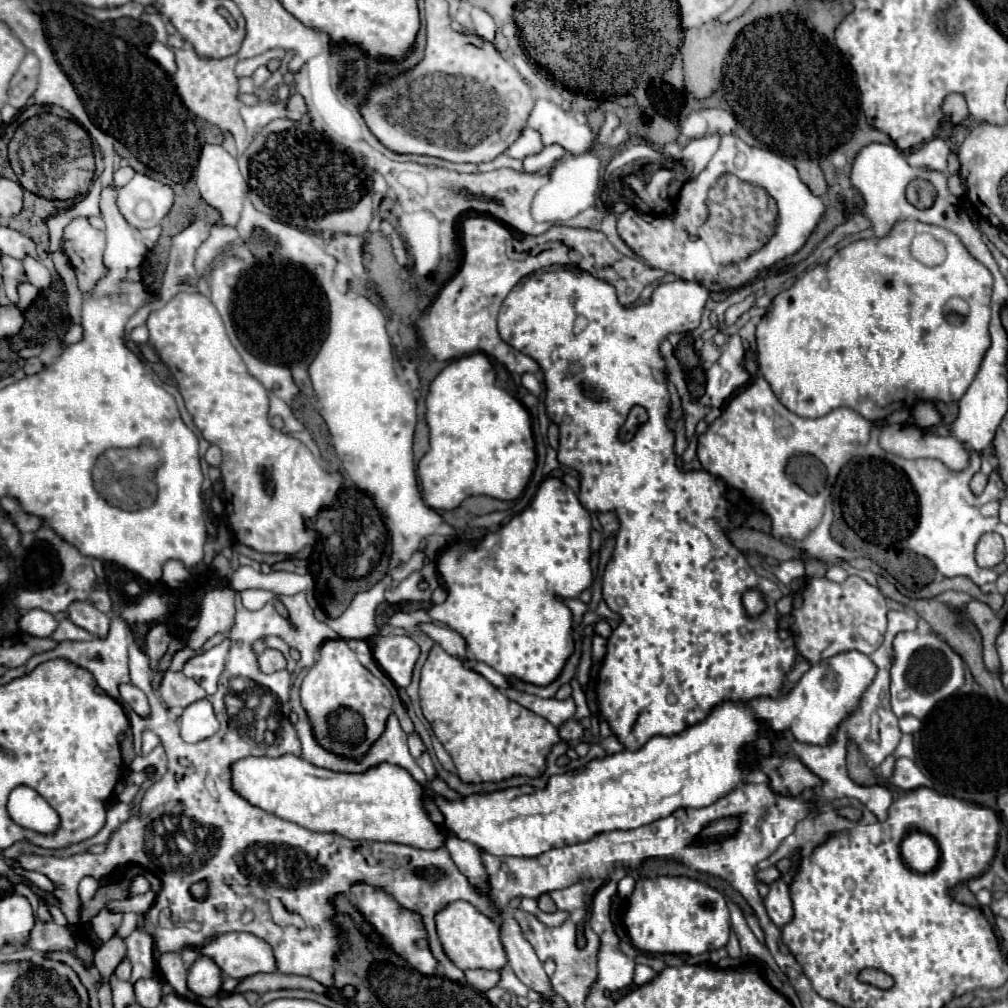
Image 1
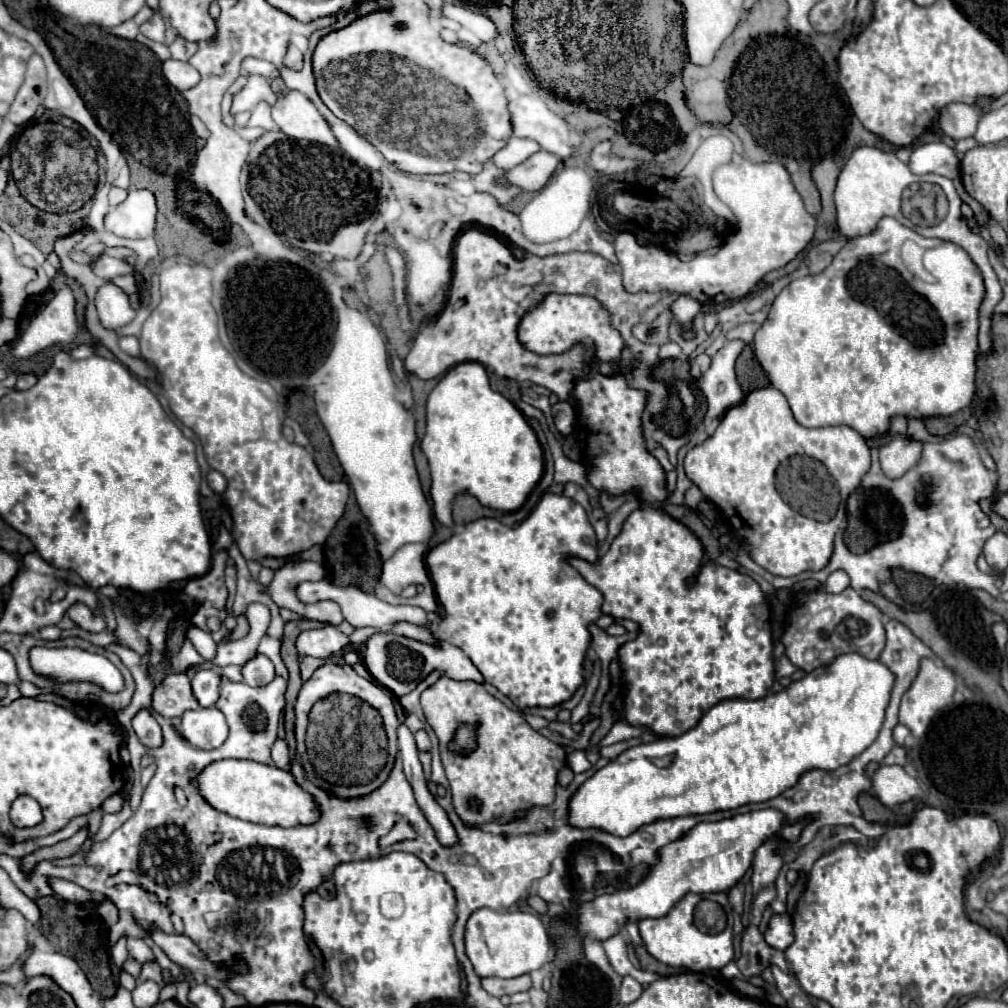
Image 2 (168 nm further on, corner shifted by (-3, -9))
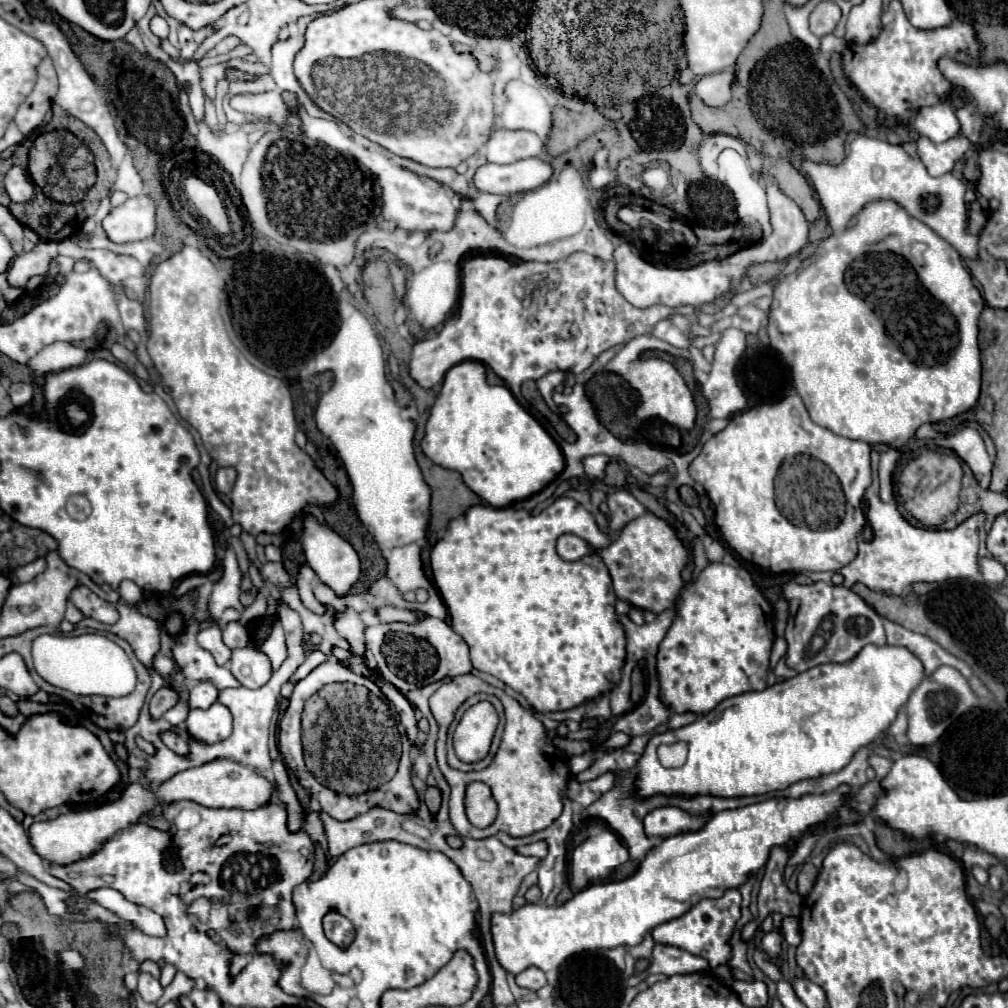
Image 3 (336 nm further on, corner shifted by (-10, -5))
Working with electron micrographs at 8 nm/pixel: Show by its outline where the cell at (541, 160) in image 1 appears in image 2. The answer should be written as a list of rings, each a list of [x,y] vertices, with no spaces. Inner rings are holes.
[[[539,151],[537,155],[531,155],[525,163],[517,165],[513,171],[507,171],[503,181],[517,185],[523,191],[539,191],[553,175],[557,163],[559,159],[555,155],[549,155],[547,151]]]

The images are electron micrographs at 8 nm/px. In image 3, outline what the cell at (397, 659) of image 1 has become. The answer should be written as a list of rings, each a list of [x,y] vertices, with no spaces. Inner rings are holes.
[[[424,617],[414,625],[408,623],[378,623],[366,631],[366,647],[378,661],[378,673],[382,679],[392,683],[400,693],[436,683],[444,677],[458,677],[472,671],[468,657],[468,645],[454,633],[444,621],[434,617]]]

